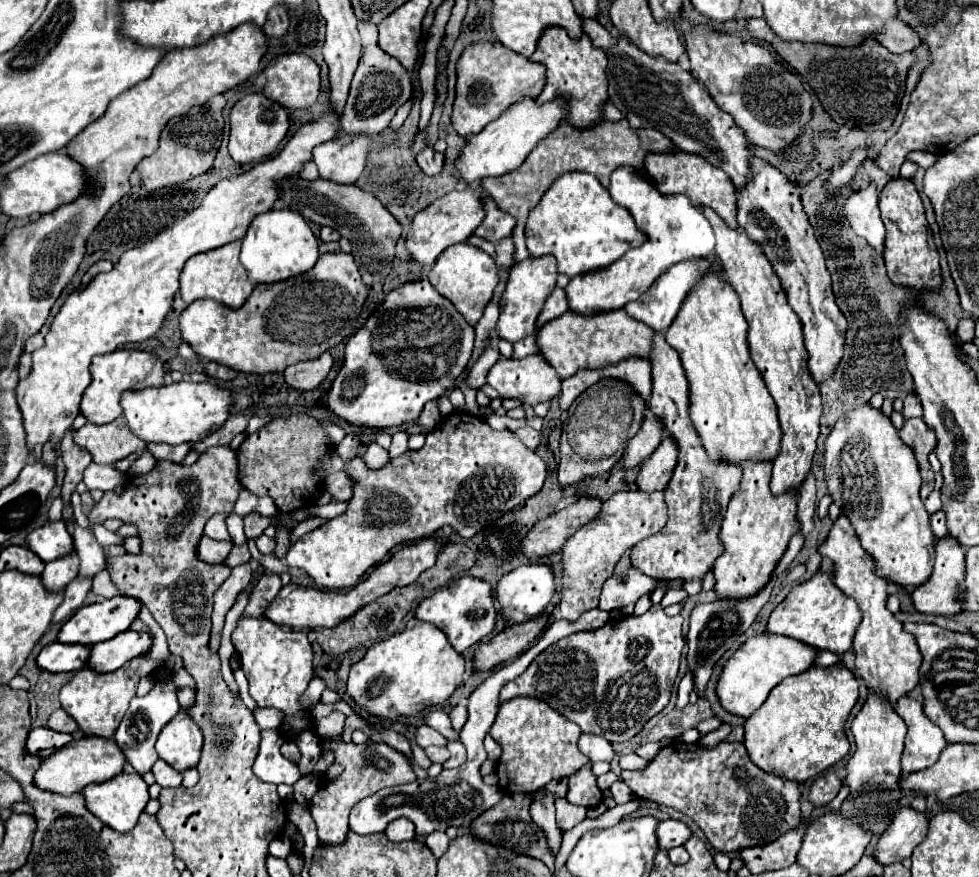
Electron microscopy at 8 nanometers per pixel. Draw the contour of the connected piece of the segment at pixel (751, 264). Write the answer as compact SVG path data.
M712 209L702 211L704 215L708 215L708 221L716 235L714 255L722 261L726 281L742 301L742 311L748 321L748 343L752 359L764 375L766 387L778 405L782 441L780 453L774 459L770 487L774 495L780 495L788 489L798 489L808 475L816 451L818 425L822 415L820 389L808 373L808 351L802 339L802 323L788 305L782 283L774 273L770 261L766 261L762 249L754 241L750 241L742 229L730 229L728 225L724 225L724 221Z

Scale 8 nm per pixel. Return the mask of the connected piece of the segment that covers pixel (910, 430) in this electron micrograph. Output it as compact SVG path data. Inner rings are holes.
M908 419L904 423L904 427L900 429L900 437L916 453L918 469L920 469L920 475L922 475L920 497L926 499L928 493L934 489L934 471L930 469L928 455L936 447L936 435L934 435L934 431L922 419Z

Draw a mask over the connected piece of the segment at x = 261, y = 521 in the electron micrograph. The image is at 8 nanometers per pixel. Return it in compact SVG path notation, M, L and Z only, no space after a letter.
M250 513L243 518L244 533L247 539L256 539L261 536L264 530L271 525L272 517Z

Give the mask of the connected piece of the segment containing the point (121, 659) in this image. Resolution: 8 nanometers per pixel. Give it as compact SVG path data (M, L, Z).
M124 631L112 641L104 641L100 645L90 647L88 655L88 667L96 673L110 673L120 669L126 661L146 653L152 645L152 639L148 633L136 633L136 631Z

